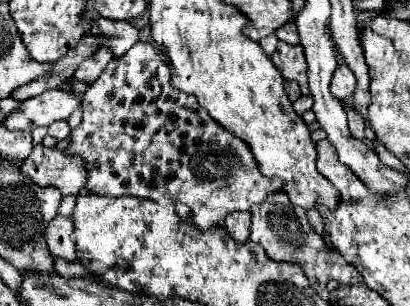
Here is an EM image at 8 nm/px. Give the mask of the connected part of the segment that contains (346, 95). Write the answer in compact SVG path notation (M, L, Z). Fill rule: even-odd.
M339 66L335 70L333 80L331 80L331 92L333 92L333 96L337 96L341 102L345 102L345 100L349 100L353 96L355 88L357 88L355 74L347 66Z

